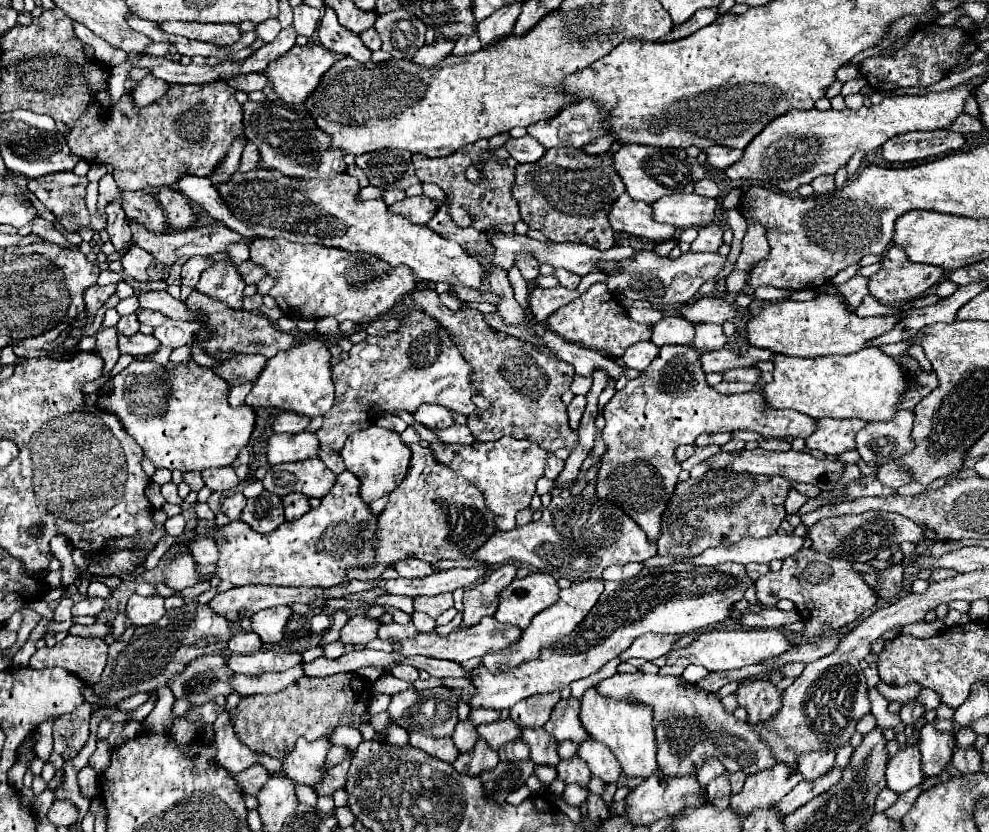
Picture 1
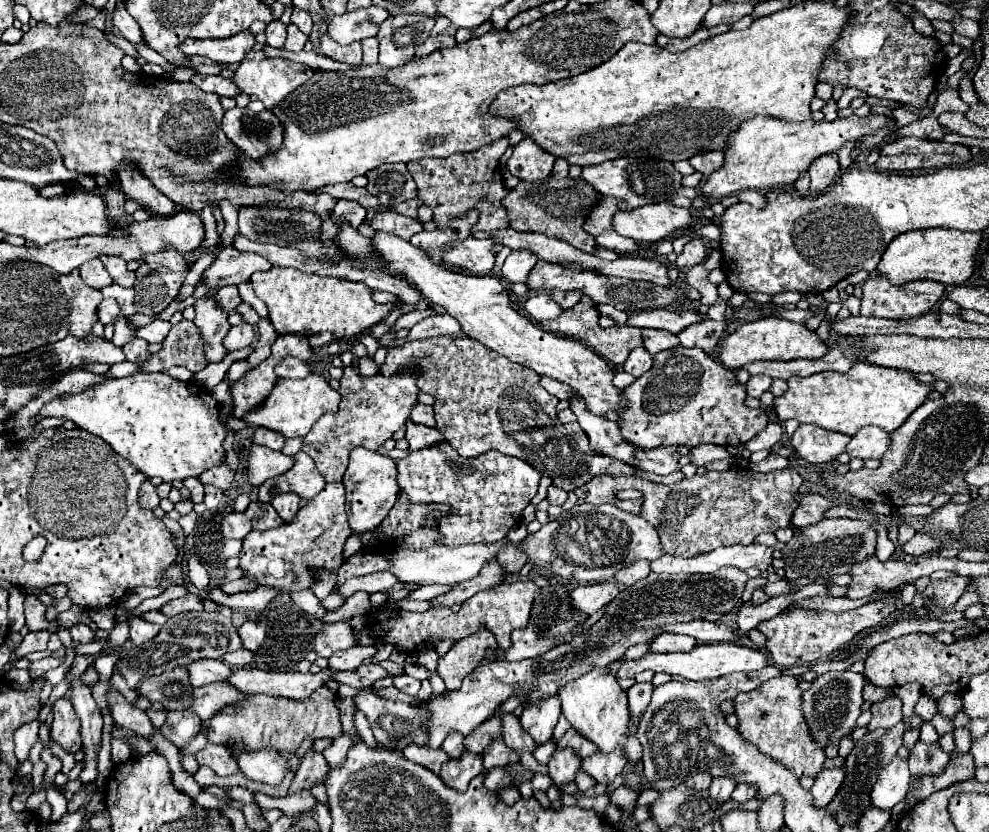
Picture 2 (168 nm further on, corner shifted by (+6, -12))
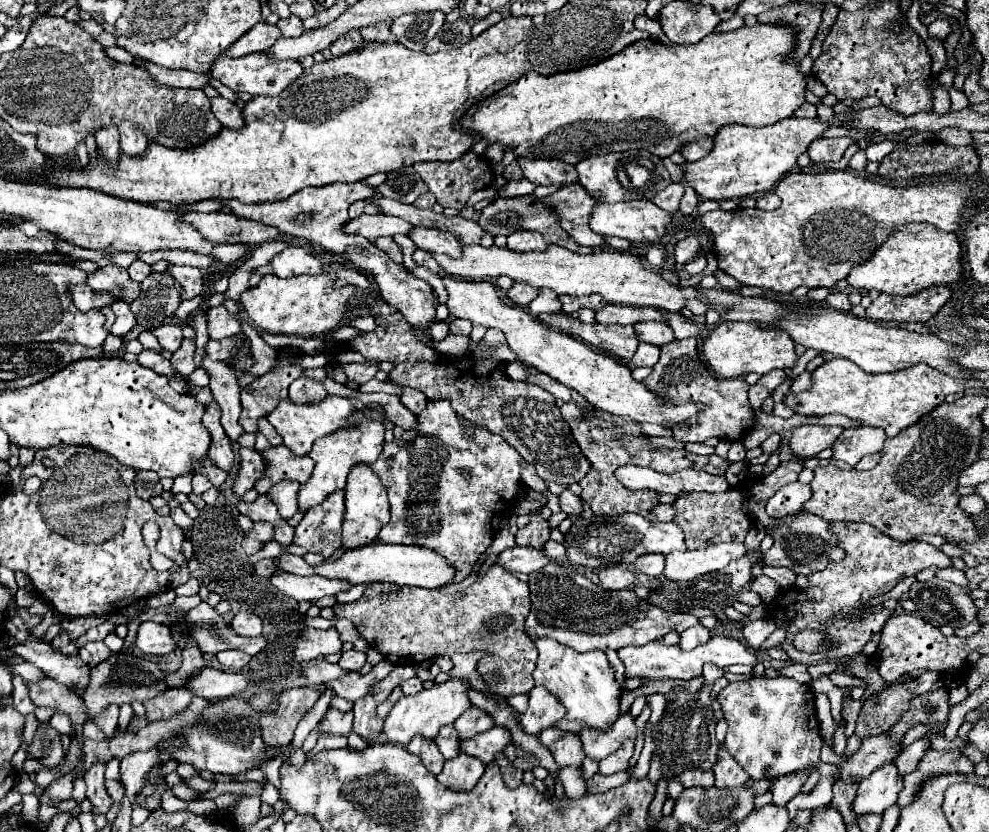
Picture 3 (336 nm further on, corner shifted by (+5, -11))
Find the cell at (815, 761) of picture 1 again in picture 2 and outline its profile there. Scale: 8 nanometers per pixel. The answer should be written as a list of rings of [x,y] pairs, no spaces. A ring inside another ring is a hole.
[[[778,676],[752,692],[738,694],[734,700],[734,714],[738,716],[738,732],[744,740],[754,744],[772,760],[780,762],[784,768],[792,770],[798,778],[816,776],[826,760],[824,750],[812,740],[810,728],[804,722],[802,712],[802,690],[794,676]]]

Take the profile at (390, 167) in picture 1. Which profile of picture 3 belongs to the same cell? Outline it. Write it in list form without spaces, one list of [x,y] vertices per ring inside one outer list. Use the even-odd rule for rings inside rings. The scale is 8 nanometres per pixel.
[[[405,167],[405,169],[389,171],[385,183],[381,183],[377,191],[385,197],[391,197],[403,203],[413,203],[419,195],[427,193],[427,187],[421,181],[421,177],[417,177],[413,167]]]

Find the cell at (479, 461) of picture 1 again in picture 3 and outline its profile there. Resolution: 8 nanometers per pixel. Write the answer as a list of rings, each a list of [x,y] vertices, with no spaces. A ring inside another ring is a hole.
[[[429,401],[427,409],[417,415],[417,419],[417,429],[405,431],[403,437],[395,439],[393,443],[385,443],[379,459],[371,465],[371,469],[381,477],[383,485],[389,489],[391,505],[391,521],[381,529],[379,539],[383,543],[421,545],[441,553],[451,565],[457,567],[455,583],[461,583],[469,575],[471,565],[499,533],[503,525],[503,507],[519,497],[523,489],[523,459],[505,443],[501,435],[489,433],[483,427],[477,427],[475,435],[467,437],[461,421],[447,401]]]

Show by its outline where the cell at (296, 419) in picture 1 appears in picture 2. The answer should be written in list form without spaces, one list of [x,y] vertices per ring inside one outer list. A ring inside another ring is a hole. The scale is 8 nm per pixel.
[[[256,428],[254,430],[254,442],[260,446],[268,446],[272,450],[280,450],[286,442],[286,438],[280,438],[280,434],[276,434],[274,430],[268,428]]]

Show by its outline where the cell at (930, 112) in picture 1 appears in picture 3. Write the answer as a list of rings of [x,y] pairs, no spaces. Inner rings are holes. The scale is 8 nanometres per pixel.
[[[789,117],[767,127],[725,125],[717,131],[715,147],[709,157],[683,165],[685,181],[693,185],[699,197],[713,201],[743,199],[749,195],[767,193],[785,173],[797,165],[799,155],[807,153],[809,145],[815,139],[821,139],[827,129],[829,127],[821,121],[799,117]]]

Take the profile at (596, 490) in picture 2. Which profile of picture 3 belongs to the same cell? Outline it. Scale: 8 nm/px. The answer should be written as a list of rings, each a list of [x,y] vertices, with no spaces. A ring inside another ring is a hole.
[[[569,401],[569,403],[563,403],[561,405],[561,415],[563,419],[569,423],[571,427],[571,433],[575,437],[575,441],[579,443],[583,455],[591,461],[591,469],[589,473],[581,479],[581,499],[585,499],[593,513],[595,515],[619,515],[619,513],[639,513],[643,517],[647,517],[649,521],[651,515],[651,507],[657,505],[657,493],[651,491],[651,489],[641,489],[641,491],[631,491],[627,487],[623,487],[613,471],[619,467],[619,465],[643,465],[643,467],[651,467],[651,469],[657,469],[661,473],[673,473],[673,471],[681,471],[681,469],[687,469],[687,467],[693,467],[693,469],[703,469],[707,473],[713,473],[713,475],[725,475],[729,463],[723,461],[721,457],[717,455],[693,455],[693,453],[687,453],[687,451],[675,451],[675,449],[649,449],[649,445],[645,445],[645,435],[641,433],[639,425],[629,419],[629,417],[615,417],[615,415],[609,415],[609,413],[603,413],[603,411],[595,411],[593,415],[583,415],[581,409]]]

